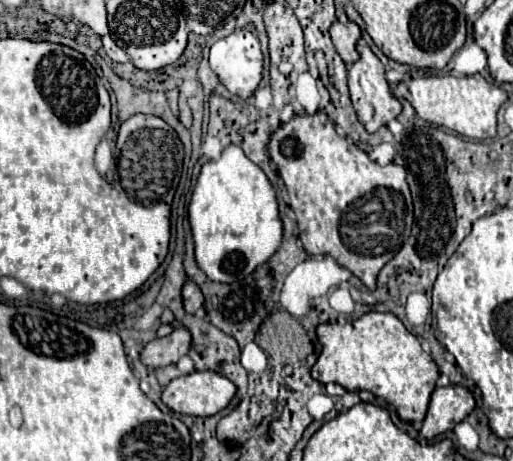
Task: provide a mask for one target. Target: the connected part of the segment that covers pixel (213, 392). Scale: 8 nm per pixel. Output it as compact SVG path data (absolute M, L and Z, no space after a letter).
M194 371L186 377L172 379L162 391L162 401L176 413L210 417L222 411L234 393L234 383L224 375L214 371Z

